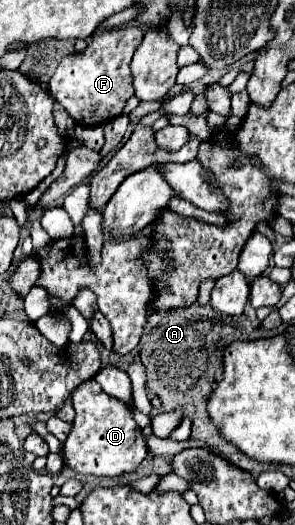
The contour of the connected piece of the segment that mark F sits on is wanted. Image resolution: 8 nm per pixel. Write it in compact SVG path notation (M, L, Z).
M139 25L99 29L87 39L83 53L71 53L61 59L55 75L49 81L49 91L69 113L75 123L97 127L121 115L129 97L135 95L133 75L129 69L131 57L143 39Z

